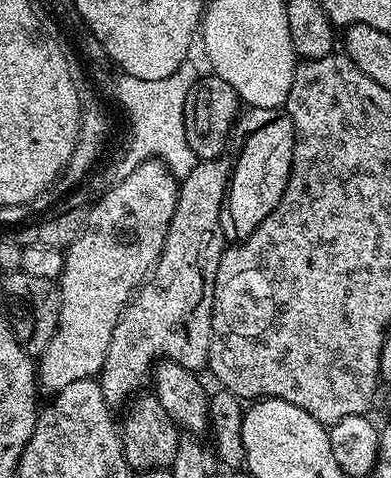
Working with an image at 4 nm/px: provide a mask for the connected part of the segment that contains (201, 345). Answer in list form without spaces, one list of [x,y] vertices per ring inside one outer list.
[[[226,157],[199,160],[193,170],[179,182],[177,208],[173,212],[161,256],[155,261],[149,277],[135,291],[113,328],[113,340],[109,340],[105,364],[97,375],[108,406],[122,407],[128,399],[138,395],[146,387],[143,386],[146,382],[148,385],[153,367],[160,360],[176,362],[192,372],[202,371],[207,366],[207,357],[211,351],[211,317],[215,314],[215,273],[225,249],[223,209],[229,193],[231,167],[232,163]]]

